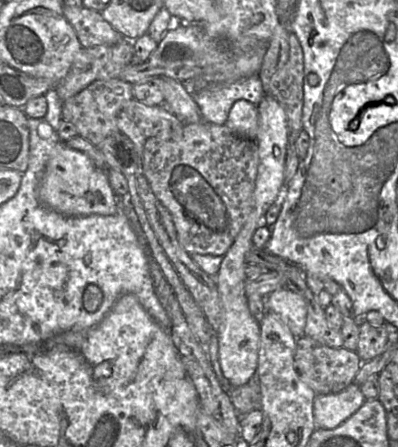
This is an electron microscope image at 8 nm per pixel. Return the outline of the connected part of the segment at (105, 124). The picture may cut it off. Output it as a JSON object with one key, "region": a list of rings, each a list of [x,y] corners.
{"region":[[[120,78],[96,80],[76,95],[63,101],[62,119],[75,125],[80,136],[99,145],[107,136],[119,131],[117,115],[133,99],[133,85]]]}

